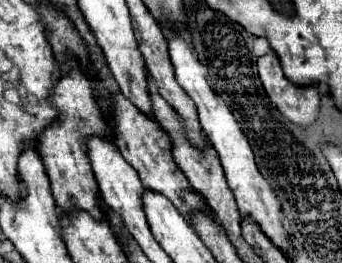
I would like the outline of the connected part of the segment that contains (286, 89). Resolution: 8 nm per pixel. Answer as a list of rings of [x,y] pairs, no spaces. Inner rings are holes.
[[[275,51],[259,57],[257,61],[259,79],[271,99],[271,103],[297,125],[311,125],[319,113],[319,91],[317,85],[295,85],[291,83],[281,69],[279,57]]]

